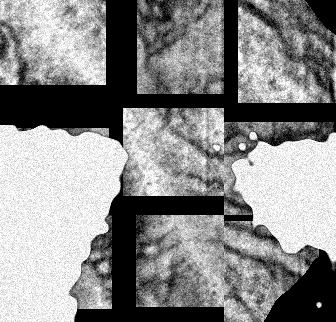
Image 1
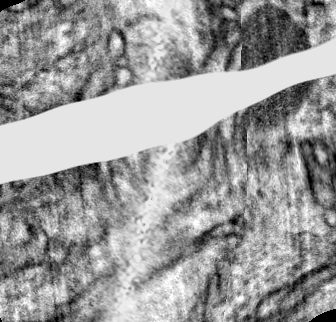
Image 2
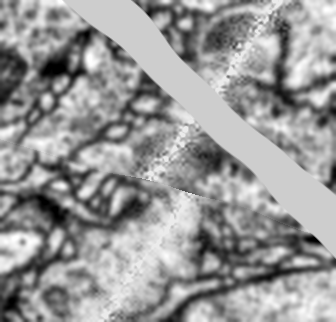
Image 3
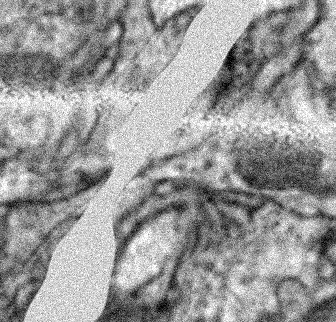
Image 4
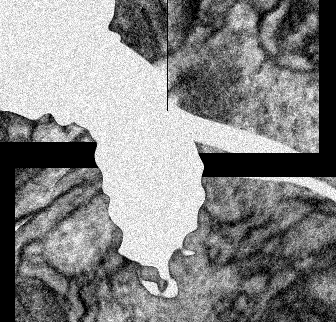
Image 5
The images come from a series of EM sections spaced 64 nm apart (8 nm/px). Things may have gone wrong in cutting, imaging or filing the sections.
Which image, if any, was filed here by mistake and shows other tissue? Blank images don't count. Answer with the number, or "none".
none

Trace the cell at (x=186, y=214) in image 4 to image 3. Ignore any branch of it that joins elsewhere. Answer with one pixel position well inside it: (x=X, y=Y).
(x=8, y=252)

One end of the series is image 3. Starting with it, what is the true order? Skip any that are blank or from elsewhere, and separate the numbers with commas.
3, 4, 2, 1, 5

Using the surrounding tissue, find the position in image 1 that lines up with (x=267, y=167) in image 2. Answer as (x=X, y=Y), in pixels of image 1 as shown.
(x=170, y=87)

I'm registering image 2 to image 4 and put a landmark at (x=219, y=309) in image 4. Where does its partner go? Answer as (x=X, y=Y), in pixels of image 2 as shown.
(x=255, y=287)

